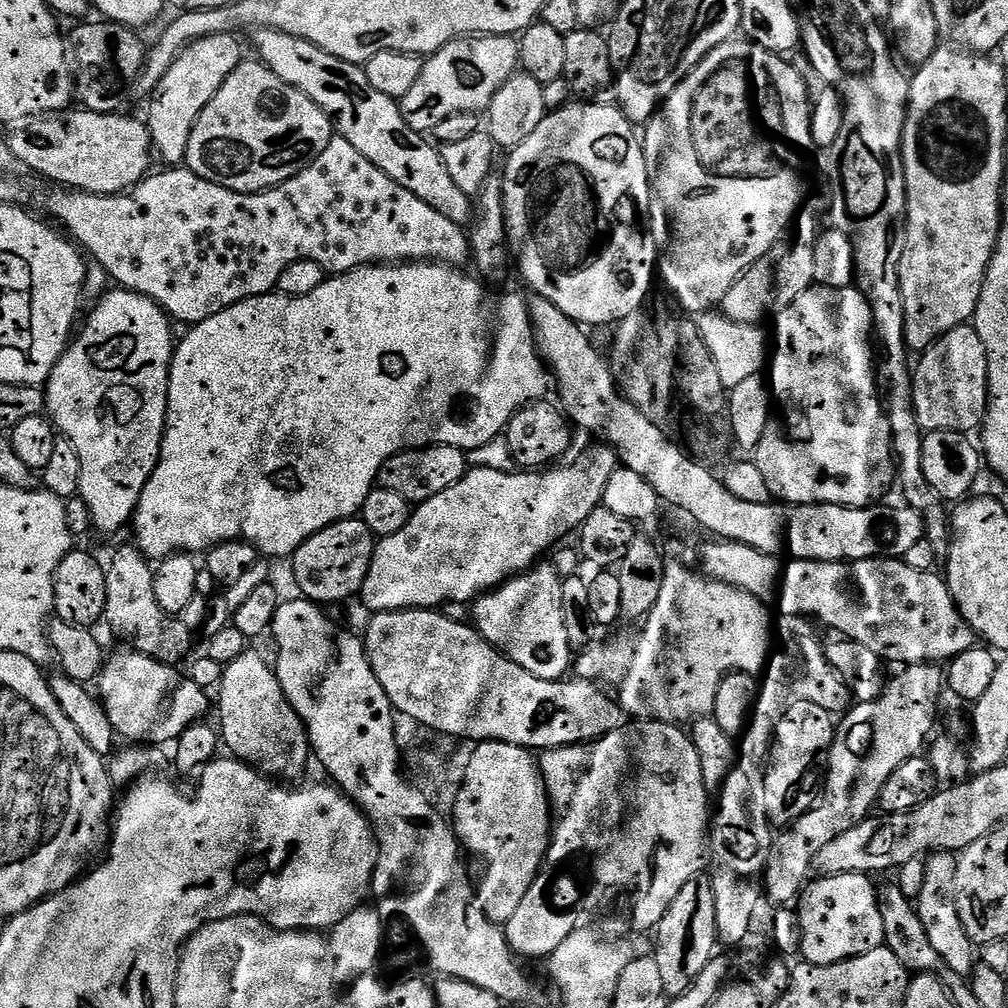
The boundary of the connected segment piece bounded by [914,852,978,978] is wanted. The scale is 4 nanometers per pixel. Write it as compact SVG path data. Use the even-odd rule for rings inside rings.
M950 852L931 853L924 860L926 883L922 885L922 894L914 903L918 918L922 918L922 927L926 929L926 935L930 937L934 950L938 950L947 971L968 978L978 963L978 952L962 926L962 918L958 918L956 861L957 857Z

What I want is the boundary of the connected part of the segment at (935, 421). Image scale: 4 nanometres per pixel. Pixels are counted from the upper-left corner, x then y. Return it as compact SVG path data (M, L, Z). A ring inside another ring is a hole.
M971 323L959 324L923 349L921 356L912 374L914 410L921 432L977 431L988 412L988 359L975 327Z

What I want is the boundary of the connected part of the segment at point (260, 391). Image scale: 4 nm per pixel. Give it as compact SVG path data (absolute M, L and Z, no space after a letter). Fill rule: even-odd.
M397 262L394 264L369 264L367 268L355 268L349 272L341 272L333 275L331 278L325 278L322 286L314 290L314 294L305 296L282 296L279 294L269 294L266 296L251 296L210 318L206 318L201 324L193 324L187 329L184 337L179 337L172 353L172 365L168 375L168 413L164 423L164 441L160 447L160 460L156 463L154 474L150 474L150 482L142 490L142 498L136 507L134 525L136 524L135 547L144 553L149 561L159 562L166 556L177 554L200 554L207 553L209 548L215 548L218 544L224 544L227 540L245 540L247 543L256 545L257 553L268 556L284 556L291 558L314 534L329 528L331 524L336 524L339 520L350 520L359 517L364 511L364 503L373 488L377 487L378 477L382 466L394 454L407 452L410 448L431 448L433 444L449 444L455 448L471 450L483 450L486 442L497 439L508 427L510 418L519 412L528 404L534 404L545 399L544 396L550 392L550 376L542 363L542 357L536 346L536 338L532 331L532 320L528 317L528 306L525 297L515 296L508 292L505 296L500 296L495 300L488 296L489 289L475 275L460 272L459 267L451 264L442 264L439 262Z

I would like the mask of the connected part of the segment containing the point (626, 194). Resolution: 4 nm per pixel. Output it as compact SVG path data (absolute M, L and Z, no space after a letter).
M569 102L563 108L549 111L543 122L522 142L517 148L507 153L508 161L504 164L504 176L502 175L502 189L504 194L504 222L508 227L508 246L514 257L514 264L520 267L524 280L533 289L535 295L546 298L562 310L571 320L575 320L581 326L588 324L615 325L617 321L628 314L643 309L644 299L652 288L652 276L654 280L654 256L648 253L649 241L646 232L640 229L640 199L647 197L650 192L650 181L644 166L644 154L638 143L638 136L634 131L632 121L624 117L619 107L608 102Z

